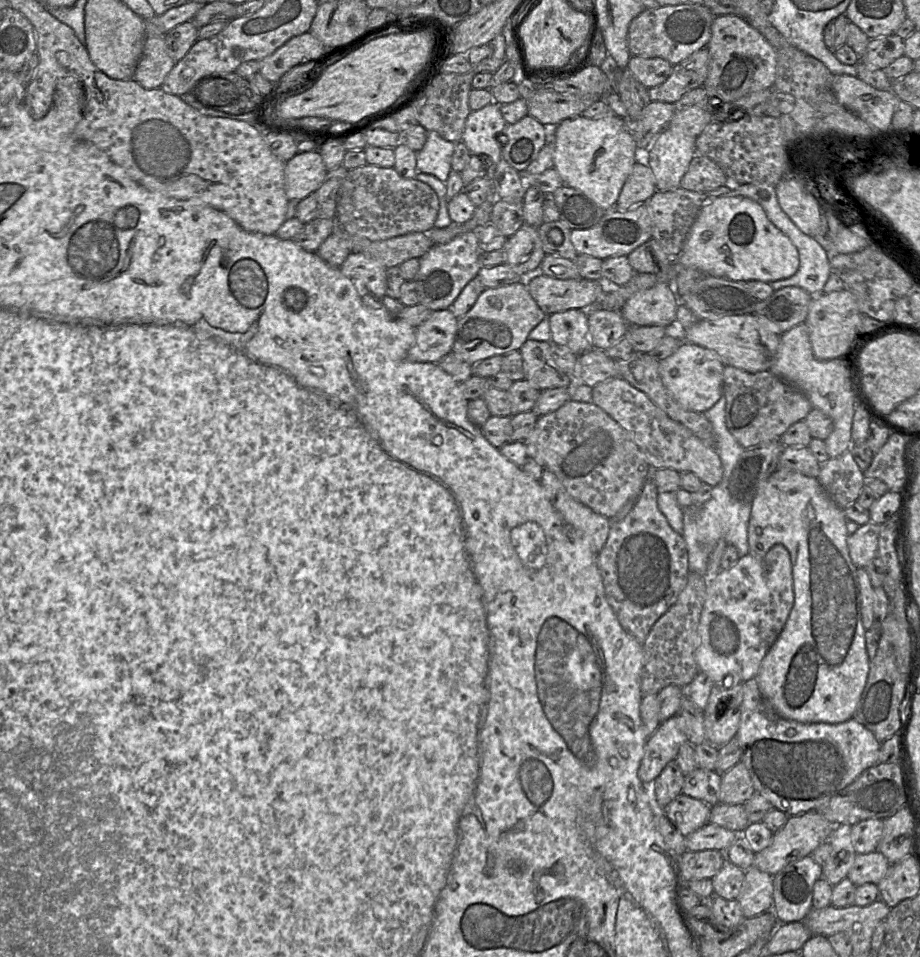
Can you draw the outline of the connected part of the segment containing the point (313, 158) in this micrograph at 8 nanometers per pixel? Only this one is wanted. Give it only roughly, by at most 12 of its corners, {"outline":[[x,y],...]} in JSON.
{"outline":[[318,151],[297,153],[284,166],[289,201],[322,184],[327,169]]}

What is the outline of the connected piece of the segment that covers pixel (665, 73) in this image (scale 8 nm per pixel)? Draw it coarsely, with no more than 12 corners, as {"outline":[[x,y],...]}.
{"outline":[[631,56],[630,74],[645,88],[664,83],[673,65],[659,57]]}

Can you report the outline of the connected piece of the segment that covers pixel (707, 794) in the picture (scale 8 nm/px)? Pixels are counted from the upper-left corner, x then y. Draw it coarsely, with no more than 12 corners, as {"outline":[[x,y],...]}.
{"outline":[[697,768],[684,776],[682,793],[714,806],[721,775]]}

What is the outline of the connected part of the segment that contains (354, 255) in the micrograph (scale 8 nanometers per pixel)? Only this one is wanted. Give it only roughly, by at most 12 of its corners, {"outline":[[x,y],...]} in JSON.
{"outline":[[351,252],[341,273],[376,298],[386,295],[386,269],[380,261]]}

